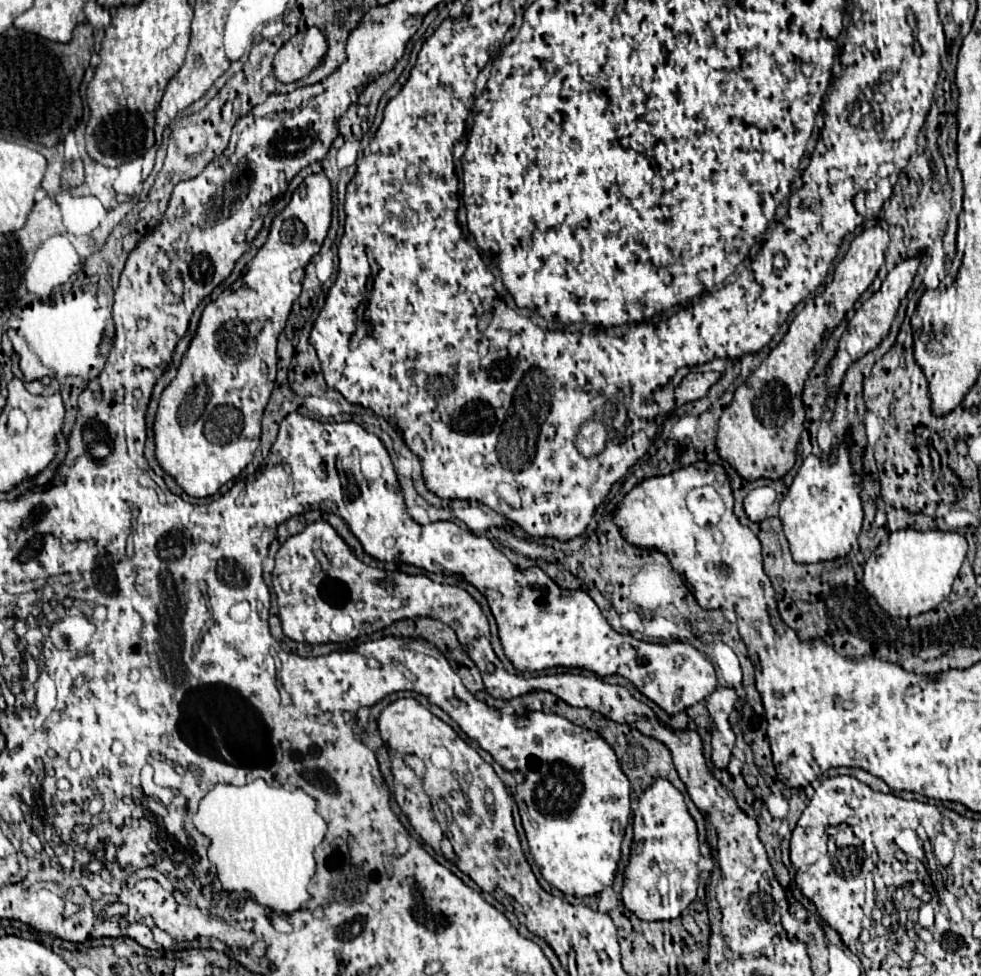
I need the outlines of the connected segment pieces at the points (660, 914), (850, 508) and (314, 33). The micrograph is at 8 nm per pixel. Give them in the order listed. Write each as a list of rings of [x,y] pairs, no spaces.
[[[657,779],[645,795],[641,795],[641,815],[633,819],[635,827],[635,843],[631,849],[631,859],[625,869],[625,895],[621,895],[623,905],[633,911],[643,921],[671,921],[681,915],[681,911],[695,899],[697,895],[697,861],[699,861],[699,841],[697,827],[693,817],[687,811],[683,795],[667,781]]]
[[[841,439],[837,457],[831,465],[822,465],[822,461],[815,455],[809,455],[803,461],[801,475],[799,468],[795,481],[789,487],[789,493],[781,501],[779,519],[783,523],[783,533],[791,545],[793,561],[819,563],[837,559],[839,555],[847,555],[851,551],[861,531],[863,505],[861,477],[853,473],[849,439]]]
[[[307,27],[303,33],[293,35],[273,59],[275,77],[281,83],[295,83],[311,73],[325,57],[327,41],[317,27]]]

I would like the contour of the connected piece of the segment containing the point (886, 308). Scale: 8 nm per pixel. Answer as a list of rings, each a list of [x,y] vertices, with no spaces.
[[[911,257],[897,263],[889,271],[881,288],[863,303],[863,307],[857,311],[857,317],[851,319],[851,329],[863,329],[863,337],[871,337],[871,349],[879,345],[883,333],[887,337],[897,315],[899,303],[913,283],[917,267],[919,257]]]

